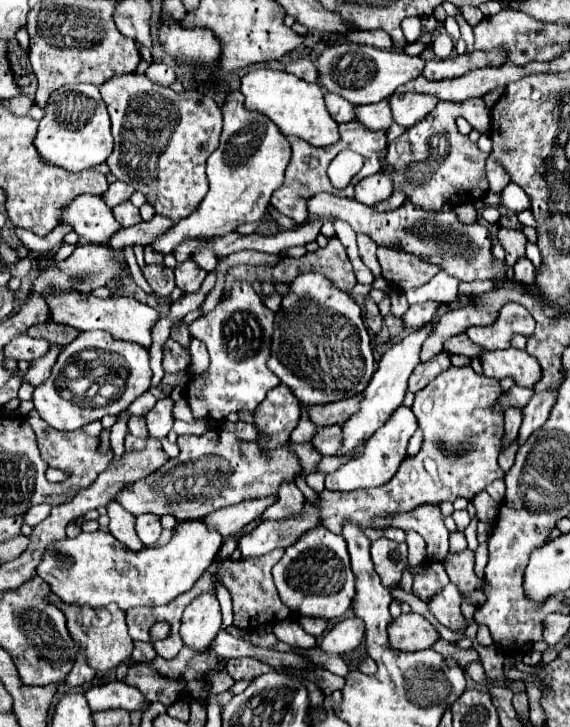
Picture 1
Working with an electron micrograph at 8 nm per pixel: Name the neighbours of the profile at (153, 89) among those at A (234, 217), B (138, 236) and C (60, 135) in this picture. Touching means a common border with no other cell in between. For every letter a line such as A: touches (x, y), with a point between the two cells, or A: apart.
A: touches (205, 168)
B: touches (166, 216)
C: touches (110, 122)

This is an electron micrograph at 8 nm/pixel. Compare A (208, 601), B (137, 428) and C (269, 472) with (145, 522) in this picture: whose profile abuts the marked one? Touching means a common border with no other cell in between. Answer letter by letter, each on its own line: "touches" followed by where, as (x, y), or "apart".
A: apart
B: apart
C: touches (150, 513)

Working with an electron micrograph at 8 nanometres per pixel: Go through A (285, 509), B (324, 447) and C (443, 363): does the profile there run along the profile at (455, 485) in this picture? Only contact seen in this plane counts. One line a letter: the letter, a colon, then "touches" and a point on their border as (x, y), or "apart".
A: touches (288, 516)
B: apart
C: touches (433, 379)

